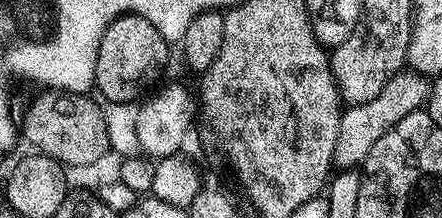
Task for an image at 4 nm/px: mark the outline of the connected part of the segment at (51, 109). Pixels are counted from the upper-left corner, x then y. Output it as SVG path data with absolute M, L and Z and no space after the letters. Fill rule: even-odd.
M44 89L28 107L22 119L22 139L41 155L57 159L65 168L88 167L104 154L109 154L108 130L104 108L95 103L88 93L74 91L53 91Z

